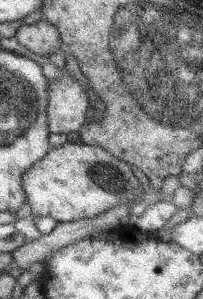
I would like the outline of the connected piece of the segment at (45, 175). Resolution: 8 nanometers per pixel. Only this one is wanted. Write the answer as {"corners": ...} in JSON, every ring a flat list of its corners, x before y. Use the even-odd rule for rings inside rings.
{"corners":[[69,141,59,147,51,147,43,158,23,174,22,190,25,203,29,204,30,212,37,216,49,216,58,222,71,222,80,218,91,218,109,208,121,203,130,204,134,202,138,190,141,190,140,183,133,176,131,167,119,158,111,156,101,146,87,144,75,144]]}

